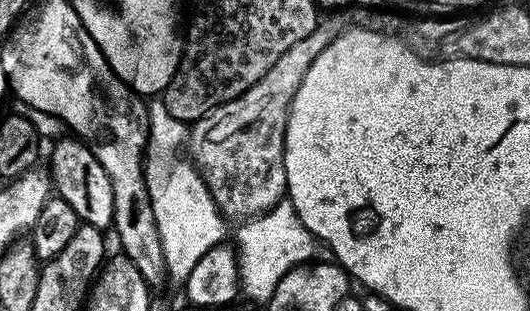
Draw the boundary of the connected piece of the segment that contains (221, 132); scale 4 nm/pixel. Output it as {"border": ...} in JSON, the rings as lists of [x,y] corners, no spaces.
{"border":[[[336,18],[329,22],[317,21],[314,32],[298,40],[298,44],[293,44],[283,56],[278,56],[278,64],[274,64],[258,84],[191,123],[186,134],[187,153],[225,219],[232,221],[233,218],[236,224],[243,224],[285,201],[288,185],[284,137],[288,127],[288,109],[292,107],[306,72],[341,29],[342,23]]]}

